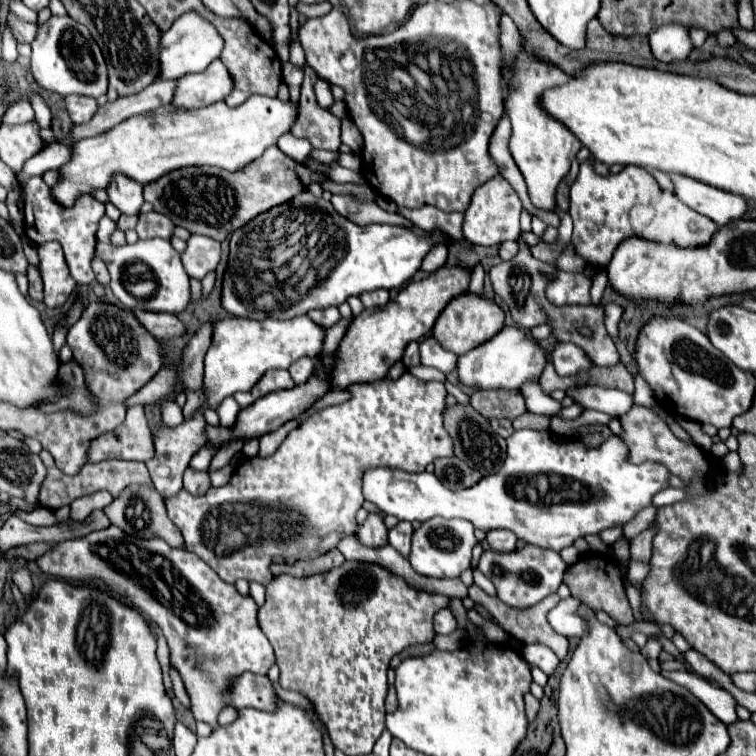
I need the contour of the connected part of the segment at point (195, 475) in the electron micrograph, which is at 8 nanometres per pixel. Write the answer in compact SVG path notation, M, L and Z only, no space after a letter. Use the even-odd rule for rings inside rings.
M186 469L184 471L184 489L192 495L204 495L210 489L210 479L206 471L194 471L194 469Z

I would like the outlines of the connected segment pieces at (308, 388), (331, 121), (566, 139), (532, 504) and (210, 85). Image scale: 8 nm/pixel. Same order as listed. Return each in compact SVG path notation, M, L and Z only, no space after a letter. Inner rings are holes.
M332 355L324 357L324 367L316 369L316 375L312 375L306 383L302 385L296 385L292 389L286 389L286 391L276 391L276 393L270 393L270 395L264 395L262 399L258 399L254 405L248 405L244 407L240 413L238 413L238 419L232 427L212 427L212 425L206 425L206 441L212 443L214 447L224 447L228 443L234 443L234 441L240 441L240 439L258 439L262 437L264 433L270 433L270 431L276 431L278 427L282 427L286 421L292 421L296 419L302 411L306 411L318 397L322 397L326 391L328 391L328 383L326 383L326 373L332 365Z
M306 63L300 95L300 117L298 123L292 127L292 135L308 139L314 145L314 149L336 151L342 145L340 119L332 115L328 109L318 107L313 88L317 80L318 76Z
M524 39L514 61L510 65L506 61L502 63L502 75L506 71L510 71L510 81L504 81L504 109L512 121L510 153L526 179L532 203L542 209L554 209L556 187L560 179L570 171L570 163L580 151L582 143L574 137L574 133L566 125L562 125L542 107L540 97L546 89L554 87L554 83L570 83L572 75L564 73L560 67L548 63L546 59L528 53Z
M514 431L514 435L508 437L508 455L504 465L498 473L492 473L488 477L482 477L474 487L450 491L440 483L440 479L434 473L406 473L398 469L386 469L376 467L366 471L362 477L362 491L364 497L372 503L376 503L386 515L394 515L400 521L428 521L436 515L452 519L462 517L468 519L476 529L490 531L490 529L508 529L512 531L520 541L534 543L546 549L562 551L564 547L572 545L578 537L600 533L610 527L624 527L630 523L644 507L652 505L652 497L666 489L670 483L670 471L654 461L644 461L640 465L634 465L628 457L628 447L622 439L616 435L610 435L600 447L586 447L580 439L564 439L560 435L554 435L550 431ZM532 479L544 479L546 481L546 497L530 499L528 497L528 481ZM524 481L524 487L518 491L516 483Z
M220 59L212 61L202 73L188 73L176 79L176 91L172 97L174 107L198 109L210 103L222 101L232 87L232 79Z

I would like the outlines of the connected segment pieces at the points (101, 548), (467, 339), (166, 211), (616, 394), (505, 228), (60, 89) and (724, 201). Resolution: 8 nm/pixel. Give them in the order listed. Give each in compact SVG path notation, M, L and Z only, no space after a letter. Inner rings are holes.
M112 525L80 539L62 541L36 563L44 573L64 581L84 583L100 577L116 595L128 597L132 607L156 621L170 647L170 665L184 681L194 719L210 727L216 727L220 711L230 707L234 679L244 671L266 675L274 665L272 645L258 627L254 599L240 595L234 585L222 583L198 555L174 549L162 539L132 537Z
M466 291L462 295L454 297L444 307L444 311L440 313L440 317L434 325L434 337L440 339L442 347L448 347L456 355L462 355L462 353L468 353L474 345L484 343L486 339L494 337L502 327L504 327L504 311L494 301Z
M270 147L262 157L236 171L226 171L220 167L182 167L178 171L170 171L162 179L144 185L144 199L154 207L154 211L170 217L176 225L192 233L224 241L232 231L246 225L256 215L294 199L308 185L322 185L324 181L328 181L328 177L322 173L292 161L278 147ZM202 185L208 199L206 195L202 199ZM202 207L206 217L202 217Z
M580 385L580 387L570 387L566 393L572 399L576 399L578 403L582 403L586 409L604 411L604 413L610 413L610 415L616 415L616 417L622 417L634 405L632 395L618 391L618 389Z
M496 175L490 181L486 181L482 187L478 187L478 191L472 195L472 203L466 209L462 225L464 239L468 239L474 245L500 245L506 239L518 239L518 235L522 233L518 225L520 213L522 213L522 203L514 187L510 187L510 183L506 183L502 175Z
M52 15L48 21L38 23L38 33L32 41L32 75L40 87L60 95L76 93L100 97L108 89L108 73L100 47L92 39L88 27L68 15Z
M670 175L676 187L676 195L694 211L710 217L714 223L728 225L746 213L746 199L684 175Z

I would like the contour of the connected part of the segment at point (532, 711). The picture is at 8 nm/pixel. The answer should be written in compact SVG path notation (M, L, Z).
M526 693L526 715L528 715L528 721L534 721L536 715L538 715L538 709L540 709L540 701L534 699L532 693Z

